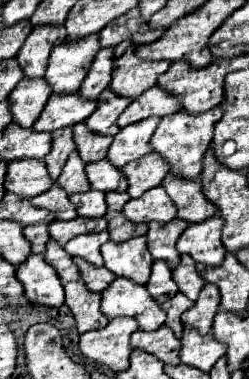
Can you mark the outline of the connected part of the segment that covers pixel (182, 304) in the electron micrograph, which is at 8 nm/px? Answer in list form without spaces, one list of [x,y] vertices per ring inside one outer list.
[[[178,292],[174,298],[170,298],[168,302],[162,304],[162,308],[164,308],[166,314],[168,314],[166,326],[172,328],[178,338],[182,338],[182,322],[180,322],[180,316],[182,316],[182,312],[186,312],[186,310],[192,308],[192,306],[194,306],[194,302],[190,302],[182,292]]]

